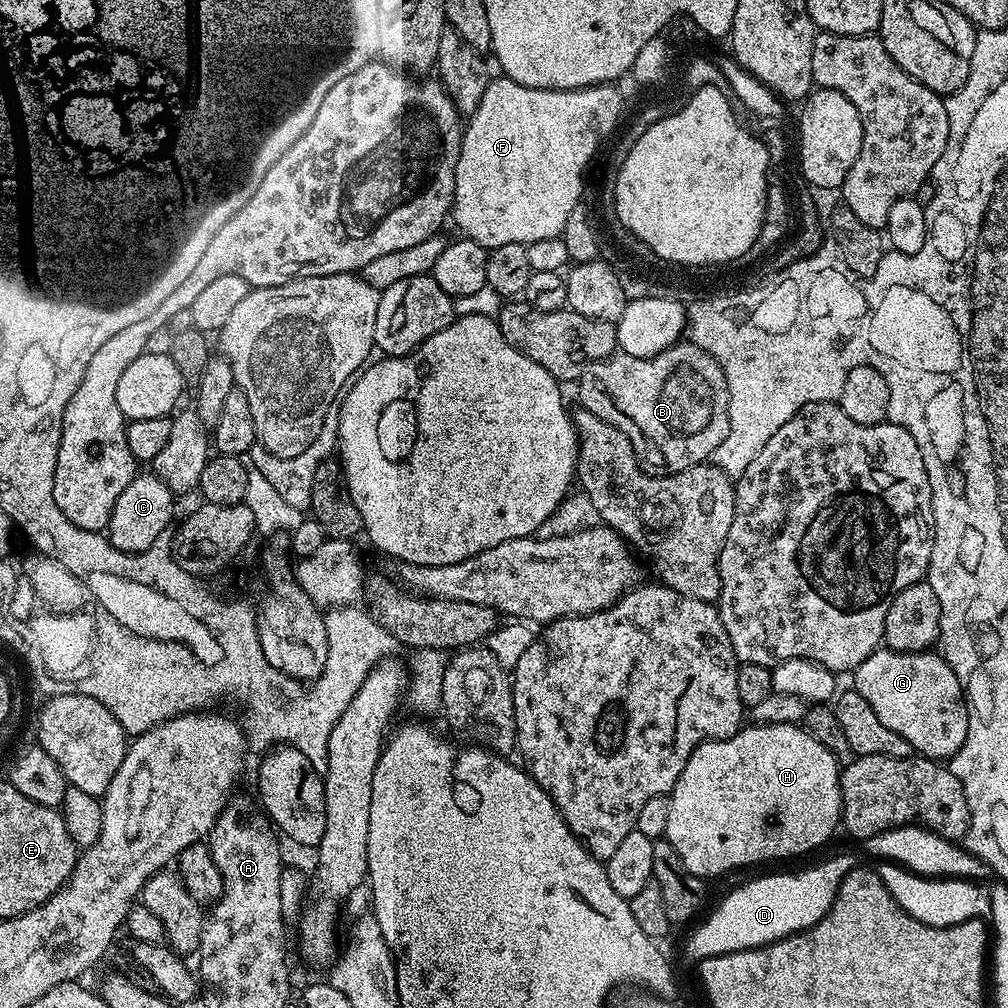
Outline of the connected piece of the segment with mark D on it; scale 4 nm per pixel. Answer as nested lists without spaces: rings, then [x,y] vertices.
[[[844,852],[841,856],[832,856],[825,864],[816,864],[813,868],[804,868],[801,872],[776,872],[773,876],[760,876],[757,880],[748,880],[737,886],[733,892],[728,892],[716,904],[716,909],[697,926],[688,940],[684,952],[693,962],[699,962],[727,952],[737,952],[747,948],[762,948],[772,944],[795,932],[804,932],[812,928],[828,913],[834,898],[838,894],[838,886],[842,886],[842,878],[850,874],[852,868],[857,867],[850,853]]]

